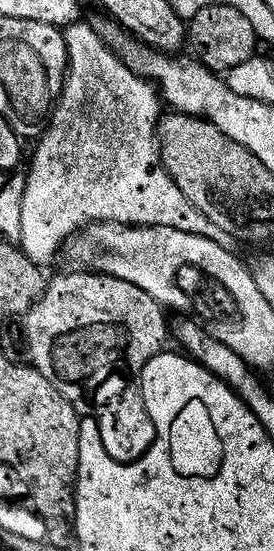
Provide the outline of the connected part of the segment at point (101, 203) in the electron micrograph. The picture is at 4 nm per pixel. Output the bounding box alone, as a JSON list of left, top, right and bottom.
[20,21,222,265]

